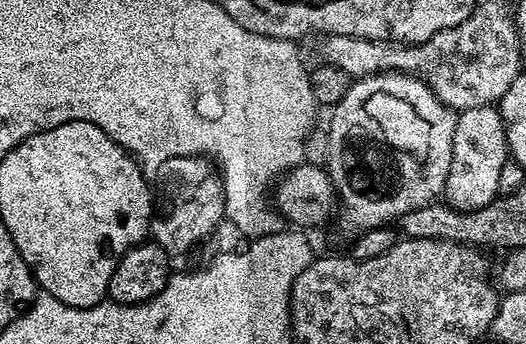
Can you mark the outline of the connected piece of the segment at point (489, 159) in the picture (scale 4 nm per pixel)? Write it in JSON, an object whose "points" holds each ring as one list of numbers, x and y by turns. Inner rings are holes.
{"points":[[495,106,466,109,456,116,450,173,446,177,443,198,456,211,477,211,500,195,498,181,502,165,510,158,504,122]]}

